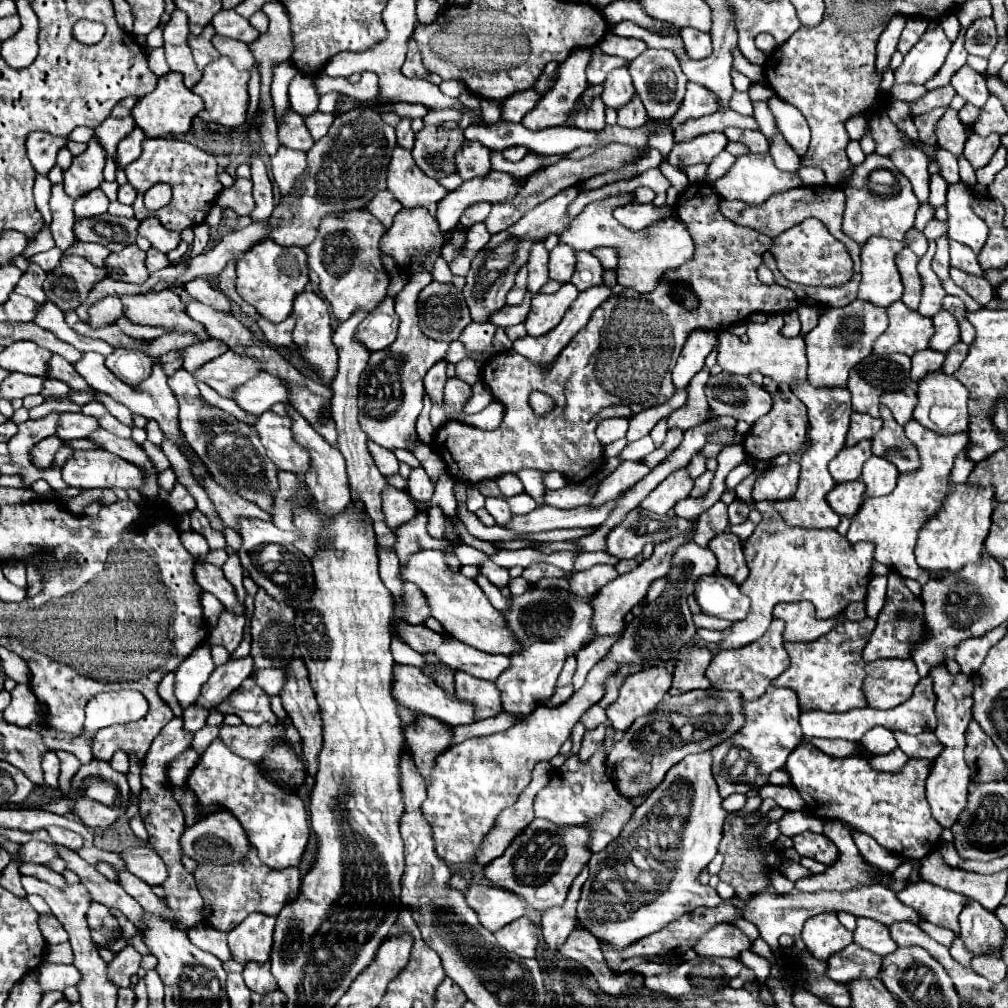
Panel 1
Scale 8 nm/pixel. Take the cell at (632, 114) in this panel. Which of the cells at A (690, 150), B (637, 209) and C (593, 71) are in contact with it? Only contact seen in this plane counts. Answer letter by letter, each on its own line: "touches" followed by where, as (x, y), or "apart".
A: apart
B: apart
C: apart

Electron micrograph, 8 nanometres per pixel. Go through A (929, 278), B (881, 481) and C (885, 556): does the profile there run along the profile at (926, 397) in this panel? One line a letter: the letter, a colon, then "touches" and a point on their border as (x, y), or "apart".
A: apart
B: apart
C: touches (934, 430)

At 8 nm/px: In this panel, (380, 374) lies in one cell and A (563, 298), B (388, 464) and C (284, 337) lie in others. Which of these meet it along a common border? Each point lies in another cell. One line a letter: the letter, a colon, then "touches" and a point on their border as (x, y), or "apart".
A: apart
B: touches (379, 444)
C: apart

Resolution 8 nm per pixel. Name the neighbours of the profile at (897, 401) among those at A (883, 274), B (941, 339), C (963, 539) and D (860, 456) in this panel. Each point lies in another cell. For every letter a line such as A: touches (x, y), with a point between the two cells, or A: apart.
A: apart
B: apart
C: apart
D: apart

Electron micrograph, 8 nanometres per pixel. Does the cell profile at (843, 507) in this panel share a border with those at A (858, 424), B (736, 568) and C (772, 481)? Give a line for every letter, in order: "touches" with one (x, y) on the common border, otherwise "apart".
A: apart
B: apart
C: apart

